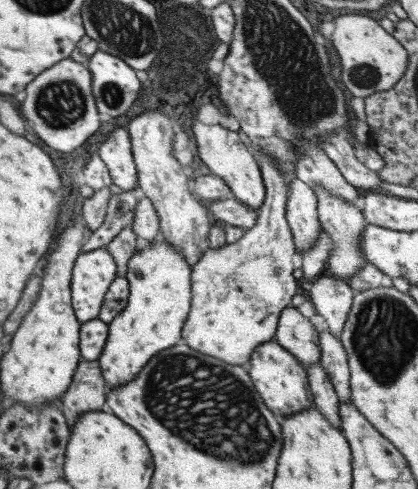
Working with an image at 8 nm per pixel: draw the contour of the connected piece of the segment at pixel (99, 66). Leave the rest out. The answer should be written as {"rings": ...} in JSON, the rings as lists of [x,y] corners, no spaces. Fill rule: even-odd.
{"rings":[[[100,50],[89,57],[86,66],[90,71],[90,88],[97,112],[112,119],[124,114],[140,90],[132,67]]]}

